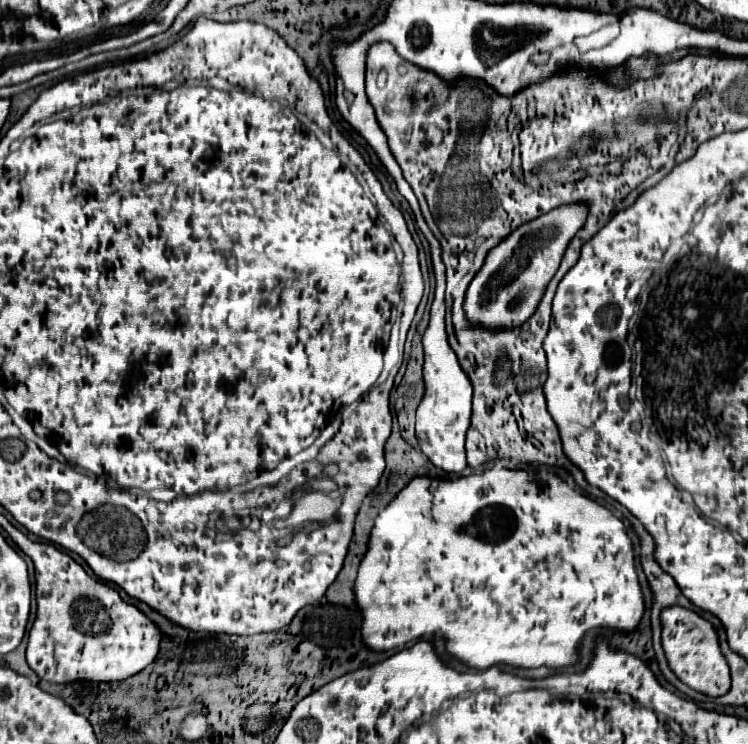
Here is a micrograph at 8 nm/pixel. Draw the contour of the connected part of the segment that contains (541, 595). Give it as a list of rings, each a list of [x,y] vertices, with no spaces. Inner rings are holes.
[[[497,461],[491,471],[485,471],[481,475],[461,477],[455,481],[429,479],[429,477],[413,479],[391,501],[391,505],[387,505],[379,513],[375,521],[375,527],[369,539],[369,549],[361,561],[361,567],[355,579],[355,597],[359,599],[359,607],[363,607],[363,641],[371,649],[391,651],[395,647],[409,647],[427,635],[435,635],[443,631],[443,635],[447,637],[447,649],[455,657],[459,657],[467,667],[473,667],[473,669],[489,669],[493,665],[511,665],[511,667],[547,665],[553,669],[561,669],[577,661],[577,643],[581,641],[581,635],[585,635],[589,629],[611,627],[617,631],[633,631],[645,613],[643,593],[633,565],[633,547],[623,523],[605,507],[601,507],[599,503],[583,495],[581,491],[571,489],[557,475],[547,475],[545,471],[533,473],[523,469],[511,471],[503,467],[503,461]]]

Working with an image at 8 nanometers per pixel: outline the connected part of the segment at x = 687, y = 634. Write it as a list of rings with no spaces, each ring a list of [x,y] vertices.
[[[671,605],[661,611],[661,641],[665,649],[665,657],[669,661],[671,671],[691,689],[709,695],[709,697],[721,697],[729,693],[731,689],[731,677],[729,677],[729,665],[719,649],[719,639],[709,621],[699,617],[695,611]]]

